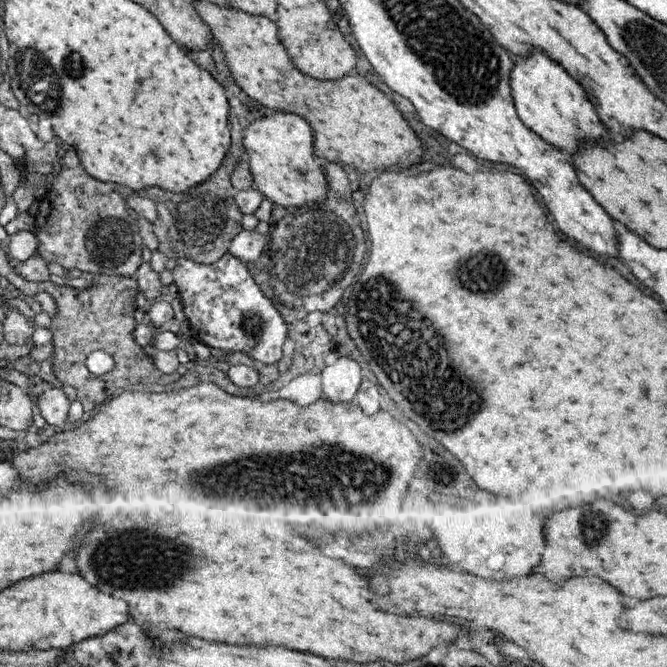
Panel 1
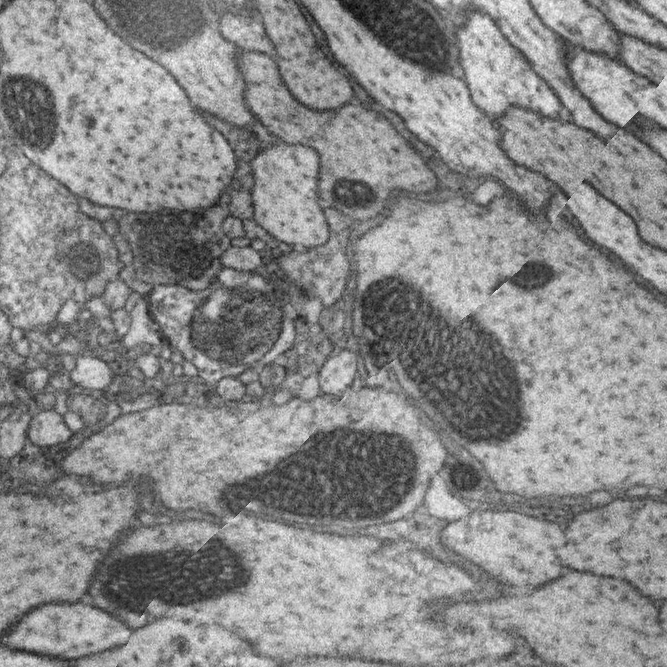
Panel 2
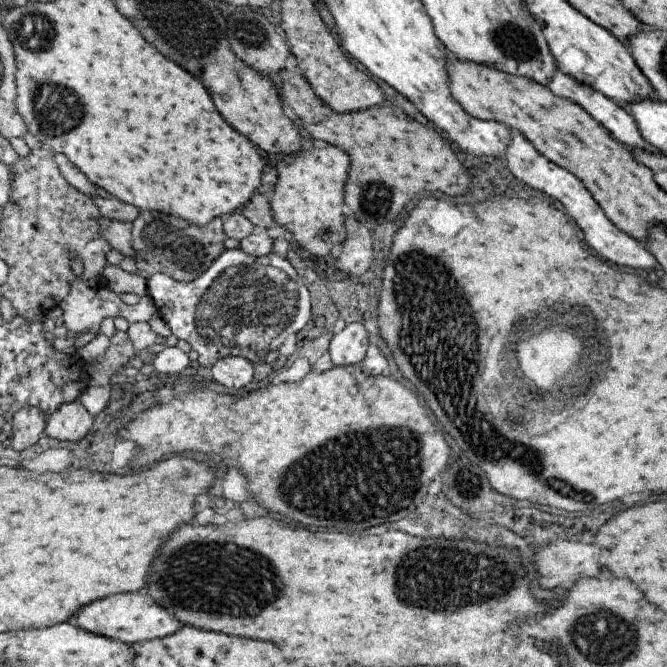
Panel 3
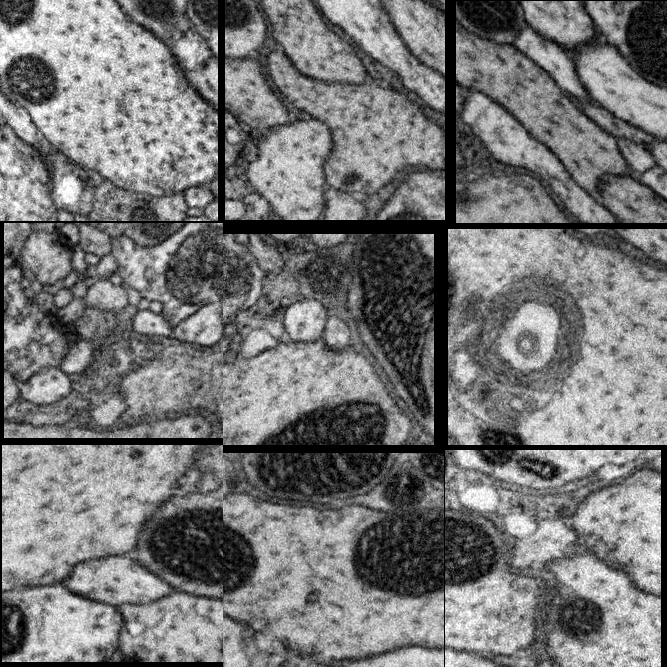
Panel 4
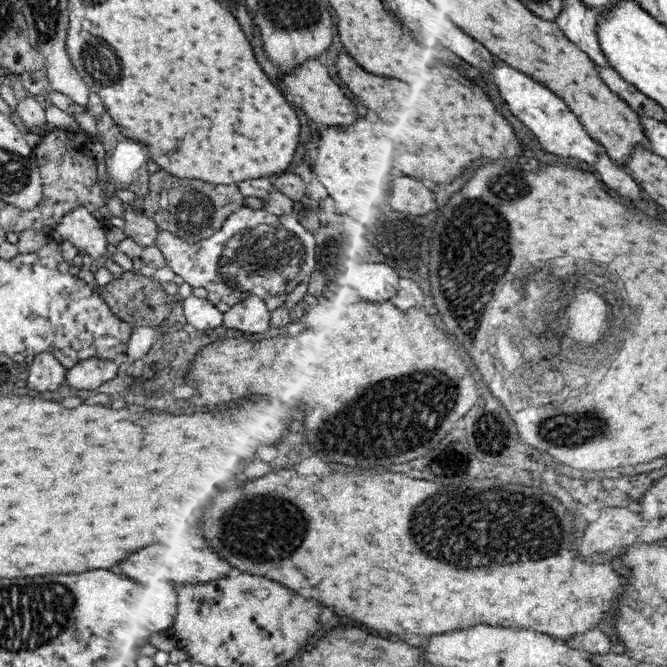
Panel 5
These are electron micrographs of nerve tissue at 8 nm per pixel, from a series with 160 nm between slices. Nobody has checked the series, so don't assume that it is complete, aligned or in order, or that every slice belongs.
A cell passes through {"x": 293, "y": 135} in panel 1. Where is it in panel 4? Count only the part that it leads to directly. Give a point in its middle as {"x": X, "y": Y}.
{"x": 289, "y": 171}

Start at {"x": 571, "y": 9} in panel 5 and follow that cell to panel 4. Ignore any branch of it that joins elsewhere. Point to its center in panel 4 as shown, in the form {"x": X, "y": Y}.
{"x": 556, "y": 62}

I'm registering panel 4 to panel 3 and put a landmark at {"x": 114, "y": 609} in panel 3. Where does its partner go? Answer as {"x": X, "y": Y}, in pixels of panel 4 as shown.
{"x": 80, "y": 572}

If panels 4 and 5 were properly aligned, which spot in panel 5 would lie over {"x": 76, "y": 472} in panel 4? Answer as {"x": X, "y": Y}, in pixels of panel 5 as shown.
{"x": 116, "y": 459}

